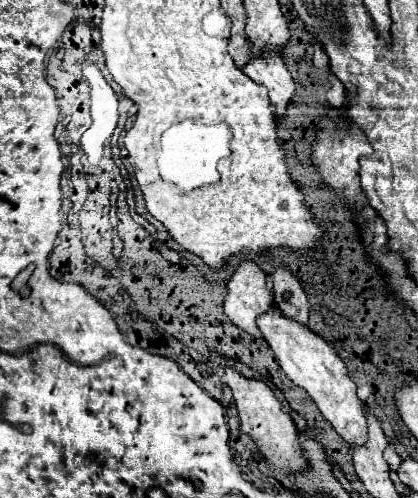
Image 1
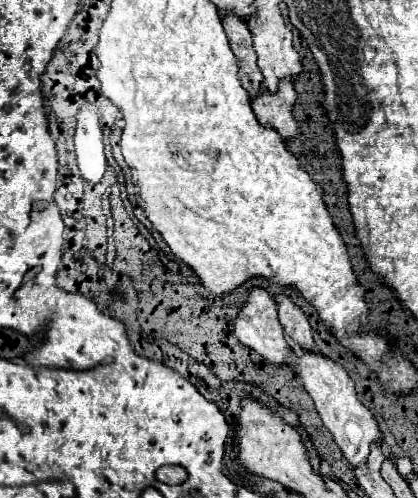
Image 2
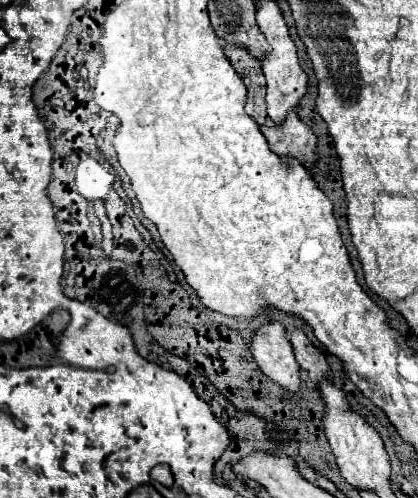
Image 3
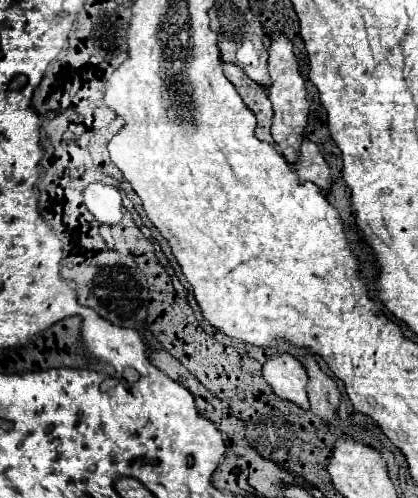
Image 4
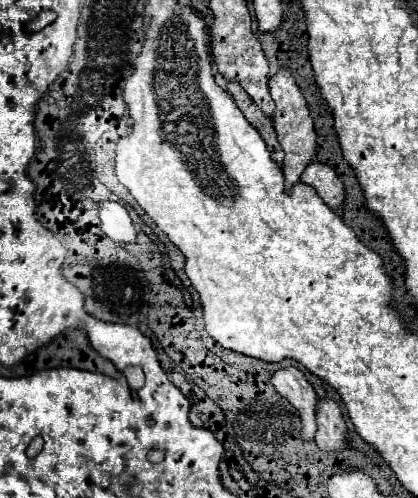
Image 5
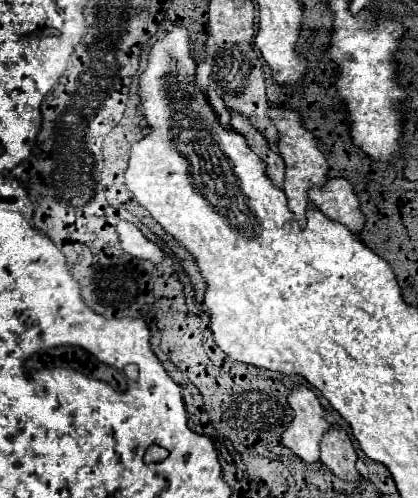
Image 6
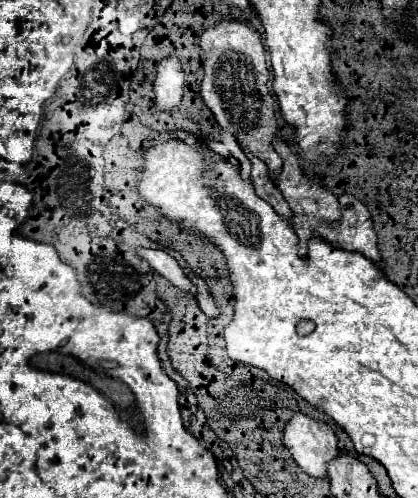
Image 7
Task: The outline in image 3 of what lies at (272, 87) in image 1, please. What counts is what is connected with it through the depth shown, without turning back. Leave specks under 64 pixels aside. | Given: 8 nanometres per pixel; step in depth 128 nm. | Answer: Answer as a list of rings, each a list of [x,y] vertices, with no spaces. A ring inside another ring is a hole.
[[[290,110],[284,118],[282,124],[272,124],[260,128],[262,134],[266,136],[268,144],[272,150],[280,156],[292,156],[306,168],[310,168],[316,160],[314,156],[314,146],[316,146],[316,136],[312,130],[298,118],[294,110]]]

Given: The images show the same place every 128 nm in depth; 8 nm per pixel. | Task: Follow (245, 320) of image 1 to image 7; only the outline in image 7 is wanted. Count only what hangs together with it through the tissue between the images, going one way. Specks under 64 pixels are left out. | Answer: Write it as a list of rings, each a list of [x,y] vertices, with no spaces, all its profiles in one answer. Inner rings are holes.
[[[296,412],[284,428],[284,446],[310,476],[324,478],[326,464],[338,454],[338,440],[326,422]]]

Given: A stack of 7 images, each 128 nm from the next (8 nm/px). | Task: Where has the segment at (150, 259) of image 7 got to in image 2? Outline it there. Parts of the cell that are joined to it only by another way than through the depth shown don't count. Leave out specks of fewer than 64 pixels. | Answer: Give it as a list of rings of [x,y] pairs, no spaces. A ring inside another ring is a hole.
[[[98,104],[94,108],[84,108],[84,116],[78,118],[78,128],[74,134],[78,168],[84,180],[98,182],[106,170],[104,142],[102,142],[102,122],[98,114]]]

